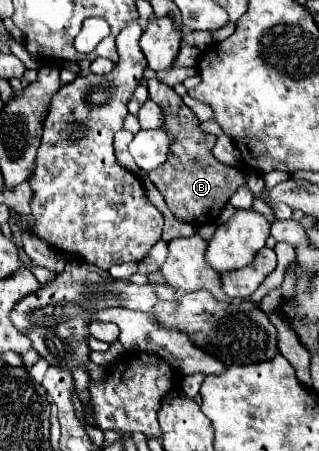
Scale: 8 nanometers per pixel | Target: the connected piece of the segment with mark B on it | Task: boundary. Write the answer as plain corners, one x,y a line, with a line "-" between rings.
151,78
149,98
155,100
165,110
165,126
175,138
169,160
163,166
157,166
155,170
149,172
151,182
163,194
175,218
195,226
201,226
203,222
213,224
223,206
227,204
227,200
233,196
233,192
241,184
245,184
245,172
239,168
225,166
213,158
211,150
215,144
215,134
201,130
201,122
197,120
197,116
185,106
181,96
177,96
171,86
167,86
157,78

